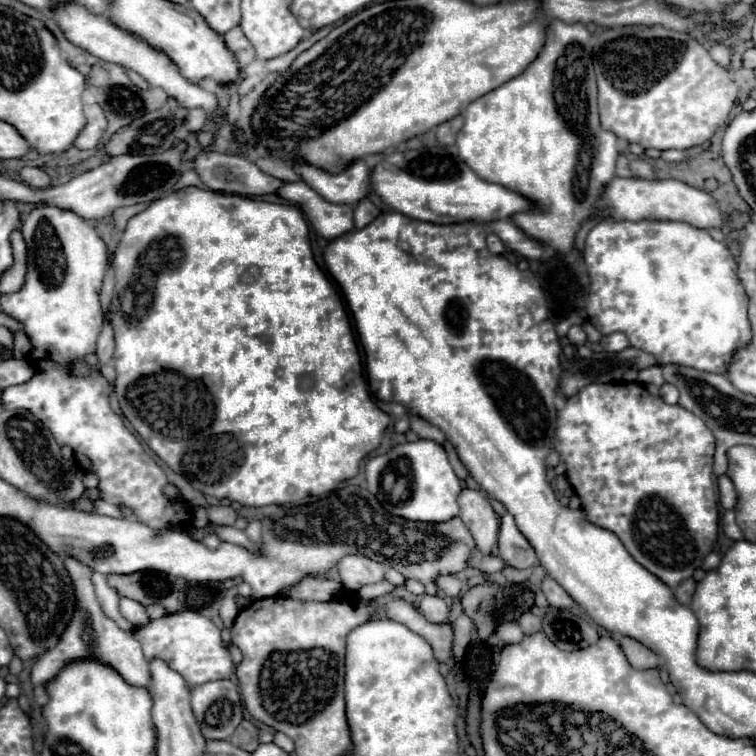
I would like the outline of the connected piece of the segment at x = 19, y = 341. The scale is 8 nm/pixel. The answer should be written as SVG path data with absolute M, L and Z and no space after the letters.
M11 331L11 335L13 335L13 351L15 351L15 359L23 359L23 357L29 353L31 345L29 345L29 341L27 341L27 337L25 337L23 333Z

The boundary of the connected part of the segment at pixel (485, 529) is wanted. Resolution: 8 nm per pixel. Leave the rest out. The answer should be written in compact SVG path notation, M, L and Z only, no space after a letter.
M463 489L459 495L459 509L459 517L469 527L477 549L485 555L491 555L493 547L497 545L499 517L489 501L481 491Z

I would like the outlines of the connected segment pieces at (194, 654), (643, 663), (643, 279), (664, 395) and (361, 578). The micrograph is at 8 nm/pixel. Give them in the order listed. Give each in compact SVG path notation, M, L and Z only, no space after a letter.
M179 611L151 619L145 627L135 627L133 637L141 643L147 661L165 659L165 663L169 663L169 667L173 667L173 671L177 671L185 683L189 683L189 689L213 679L231 679L235 673L231 655L223 647L219 627L197 611Z
M619 635L617 643L621 645L621 649L623 649L623 653L633 669L655 669L661 665L659 657L651 649L647 649L645 645L641 645L639 641Z
M603 219L595 227L595 231L587 233L585 239L585 265L589 271L589 299L587 299L587 317L595 325L599 325L601 335L609 335L613 331L621 331L627 335L629 343L641 351L649 351L657 355L657 361L661 365L665 363L681 363L681 367L697 367L699 371L709 371L709 373L727 373L727 367L735 355L737 349L745 347L751 341L751 327L747 319L747 293L743 285L737 279L737 261L729 253L725 243L715 241L709 231L697 229L689 223L653 223L653 219L645 219L641 223L617 223L615 219Z
M663 383L663 385L659 387L659 395L661 395L661 399L665 399L665 403L677 403L677 399L679 399L677 387L673 387L673 385L669 385L669 383Z
M347 555L345 559L341 559L339 575L341 575L345 589L349 591L357 591L363 585L385 579L383 567L365 555Z

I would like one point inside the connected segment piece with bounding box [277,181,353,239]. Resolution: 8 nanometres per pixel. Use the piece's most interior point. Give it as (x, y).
(330, 220)

